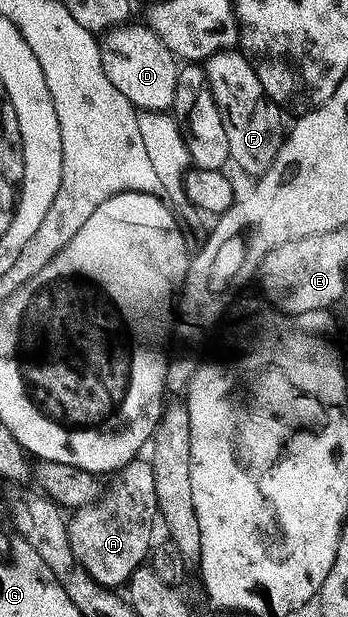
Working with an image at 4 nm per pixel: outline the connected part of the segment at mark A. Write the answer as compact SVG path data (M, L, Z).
M143 460L128 463L112 480L114 483L110 487L108 484L98 503L80 507L68 520L69 540L77 562L101 587L124 588L146 564L154 546L155 523L160 516L157 486L152 462Z

